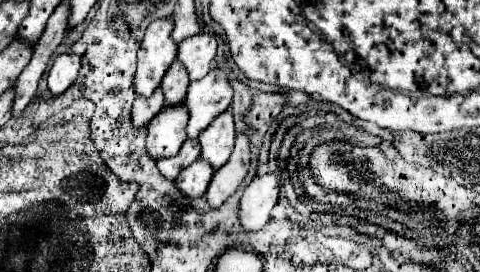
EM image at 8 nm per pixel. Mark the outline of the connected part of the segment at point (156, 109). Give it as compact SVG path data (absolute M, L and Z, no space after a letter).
M157 88L157 90L153 92L153 96L149 96L149 98L137 96L137 98L135 98L135 104L133 104L133 112L131 112L131 116L133 116L133 126L135 126L135 128L141 128L141 126L149 124L149 120L151 120L153 116L157 116L163 106L165 106L165 96L163 96L161 88Z

